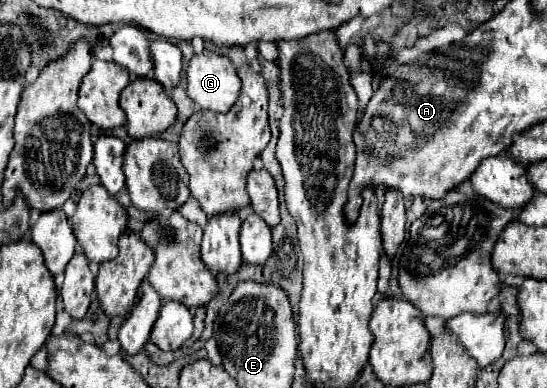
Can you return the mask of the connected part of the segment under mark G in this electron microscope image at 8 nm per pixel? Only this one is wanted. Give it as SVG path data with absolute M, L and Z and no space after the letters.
M213 50L195 54L187 70L187 94L203 110L227 112L239 98L241 80L227 56Z

